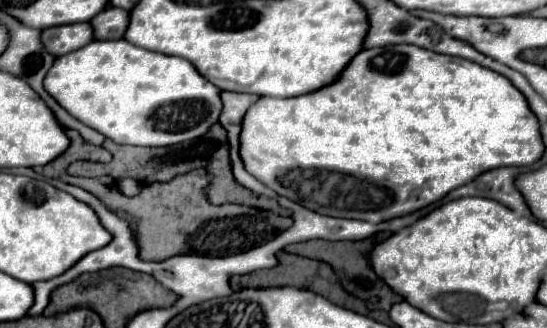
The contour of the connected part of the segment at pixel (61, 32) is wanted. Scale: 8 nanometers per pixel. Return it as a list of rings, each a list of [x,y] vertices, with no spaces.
[[[73,23],[61,27],[49,27],[43,31],[41,41],[49,53],[55,57],[67,55],[75,49],[81,49],[93,41],[93,27],[91,23]]]

